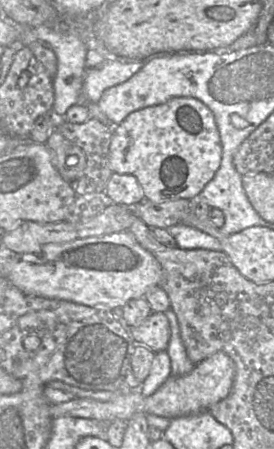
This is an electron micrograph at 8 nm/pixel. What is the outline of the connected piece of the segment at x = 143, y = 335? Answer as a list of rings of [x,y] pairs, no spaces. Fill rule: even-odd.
[[[163,312],[151,314],[138,326],[129,328],[136,344],[143,344],[154,353],[165,351],[170,339],[170,325]]]

